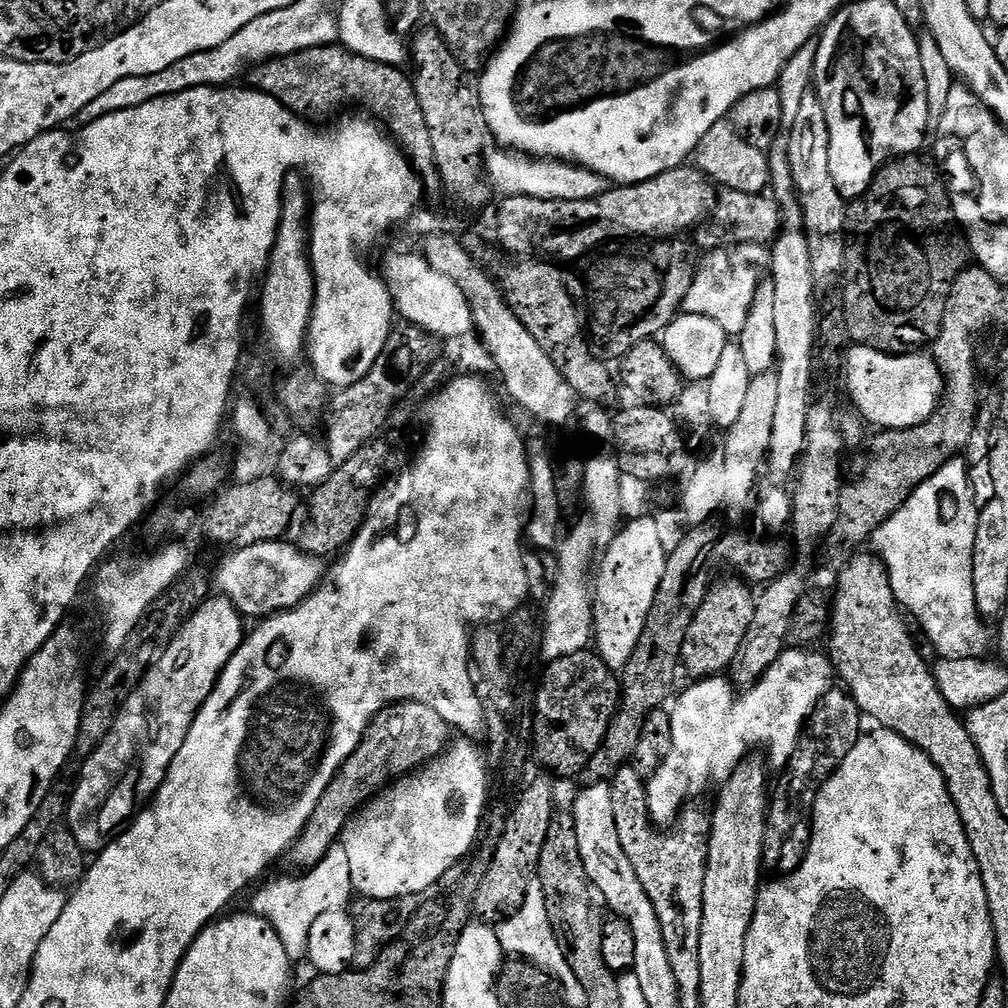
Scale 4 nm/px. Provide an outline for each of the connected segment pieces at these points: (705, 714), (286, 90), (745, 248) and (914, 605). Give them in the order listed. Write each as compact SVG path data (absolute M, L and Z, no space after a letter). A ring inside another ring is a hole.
M816 650L784 651L759 682L745 687L737 700L732 697L734 688L727 679L700 678L692 682L680 697L675 697L676 705L674 700L670 708L670 754L646 780L648 814L653 825L671 825L685 807L687 796L698 795L715 776L727 777L751 748L765 748L767 763L782 770L817 702L833 688L834 665L827 655L819 656Z
M335 43L262 60L247 69L246 77L249 89L273 96L282 106L301 118L328 116L331 112L344 110L339 108L347 104L357 104L360 107L357 109L363 110L383 125L387 135L400 145L409 161L416 164L418 160L427 161L433 147L429 127L426 126L426 118L422 115L411 79L400 71L397 65L362 58L362 54L354 54L349 48Z
M733 244L713 248L704 261L695 265L689 290L682 303L684 312L698 314L718 322L729 337L739 337L746 324L756 289L772 267L772 253L762 244Z
M957 458L942 465L939 472L917 486L907 504L899 508L898 514L879 524L870 537L870 544L876 547L875 555L883 560L888 570L888 582L897 605L906 612L908 608L907 615L912 615L920 623L929 642L945 660L974 660L983 657L988 648L988 628L984 625L987 623L976 609L973 596L972 551L978 512L975 507L972 509L970 505L956 500L956 496L964 496L968 492L968 468L962 460Z

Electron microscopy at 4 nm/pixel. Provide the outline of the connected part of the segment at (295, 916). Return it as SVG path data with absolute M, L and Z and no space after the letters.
M343 843L332 844L324 857L305 872L308 872L305 876L284 876L281 880L270 881L265 888L257 890L252 900L251 911L268 922L293 962L307 953L308 935L313 922L324 912L340 910L354 896L350 862L346 859Z

